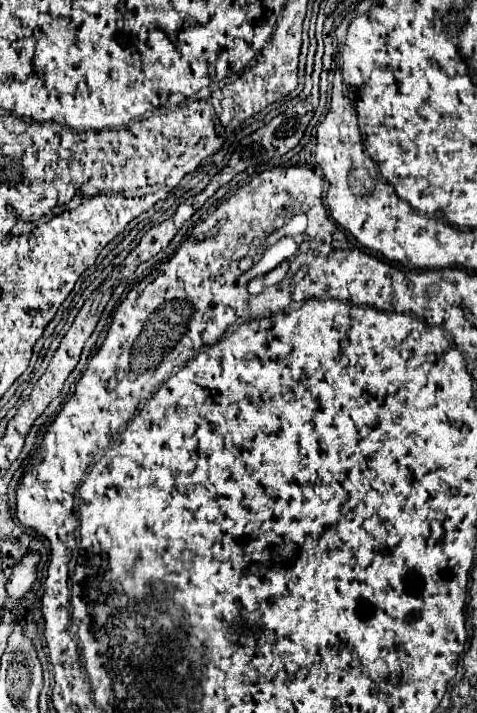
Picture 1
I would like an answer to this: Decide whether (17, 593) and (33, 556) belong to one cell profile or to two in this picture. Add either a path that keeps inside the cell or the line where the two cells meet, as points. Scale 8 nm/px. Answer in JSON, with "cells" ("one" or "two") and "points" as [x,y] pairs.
{"cells":"one","points":[[23,575]]}

